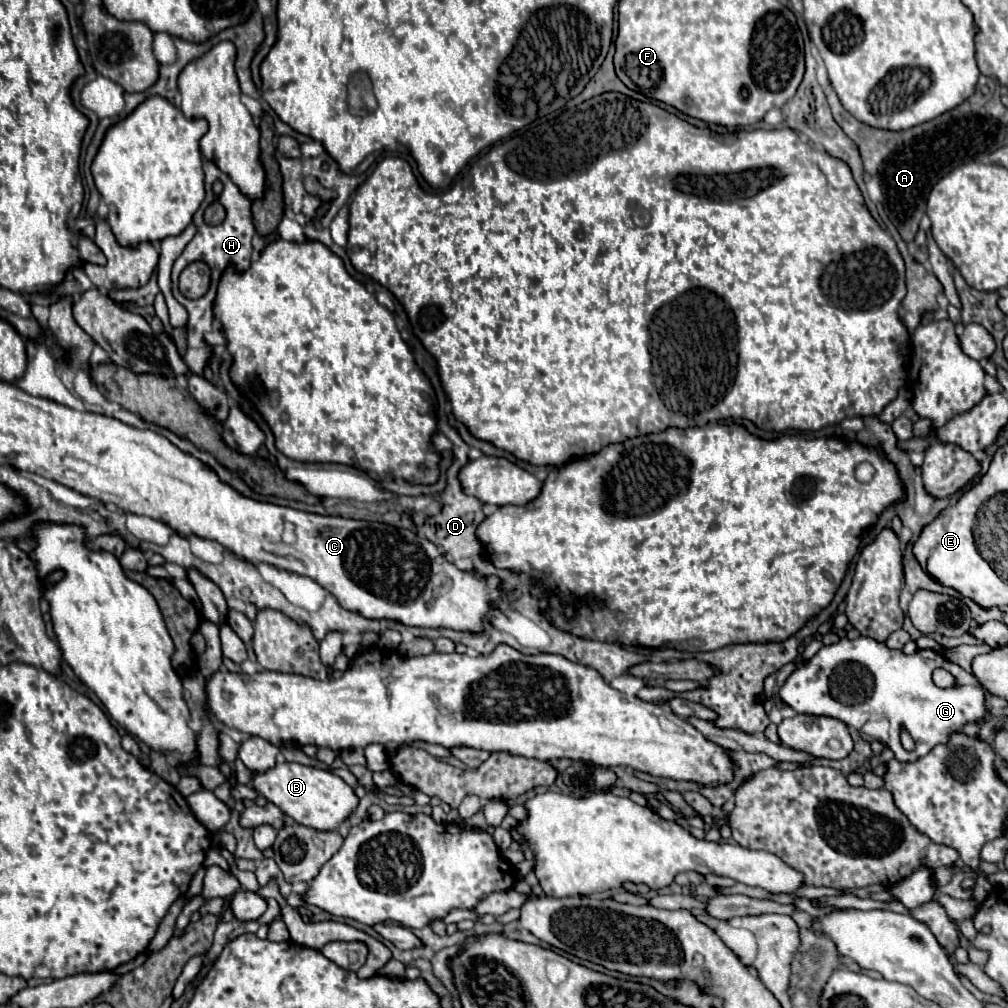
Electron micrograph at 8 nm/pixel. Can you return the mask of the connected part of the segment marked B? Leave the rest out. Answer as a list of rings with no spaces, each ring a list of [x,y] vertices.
[[[278,762],[264,774],[254,772],[254,788],[272,804],[276,804],[288,818],[316,830],[338,830],[338,826],[358,808],[358,796],[340,776],[292,762]]]

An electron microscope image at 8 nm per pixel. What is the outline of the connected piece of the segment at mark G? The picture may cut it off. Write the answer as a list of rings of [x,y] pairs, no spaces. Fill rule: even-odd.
[[[862,636],[856,640],[842,638],[832,646],[822,646],[808,664],[802,664],[790,674],[778,690],[778,698],[796,712],[838,718],[854,726],[866,740],[868,736],[862,732],[864,722],[886,718],[892,728],[892,752],[900,762],[912,762],[926,756],[936,744],[946,744],[952,732],[958,732],[968,722],[986,722],[990,710],[984,704],[984,694],[974,674],[962,670],[934,650],[918,650],[906,656],[902,650],[890,650],[886,644]],[[936,668],[950,670],[956,684],[938,688],[932,682],[932,670]],[[900,730],[908,730],[914,738],[914,752],[902,748]]]

